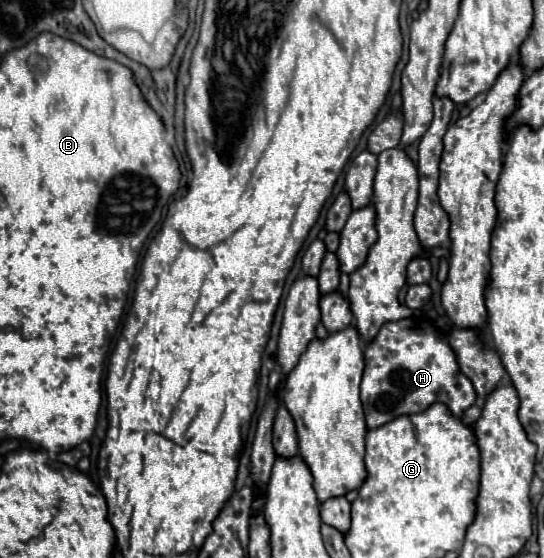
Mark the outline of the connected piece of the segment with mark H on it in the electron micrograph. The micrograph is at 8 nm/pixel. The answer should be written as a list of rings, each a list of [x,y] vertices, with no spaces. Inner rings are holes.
[[[414,318],[388,322],[364,348],[366,368],[362,376],[362,404],[368,430],[378,428],[398,416],[418,414],[432,404],[444,404],[460,418],[476,400],[472,382],[460,372],[446,334],[432,324],[418,324]]]

